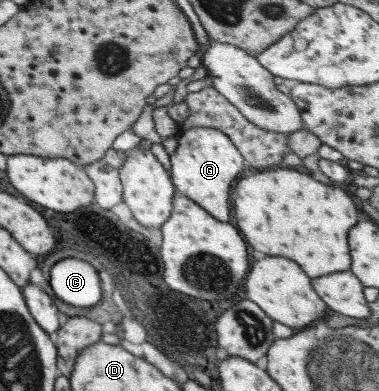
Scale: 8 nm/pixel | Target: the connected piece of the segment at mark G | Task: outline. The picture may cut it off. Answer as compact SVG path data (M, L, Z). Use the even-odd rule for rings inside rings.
M191 128L175 133L177 146L168 155L170 180L174 188L187 199L202 207L217 221L229 221L229 191L245 162L233 142L215 128Z

